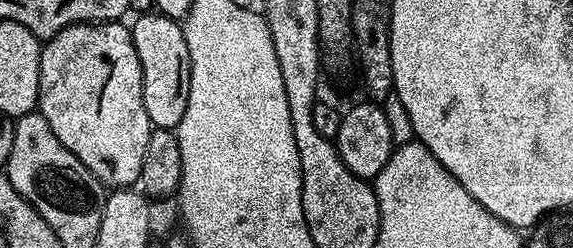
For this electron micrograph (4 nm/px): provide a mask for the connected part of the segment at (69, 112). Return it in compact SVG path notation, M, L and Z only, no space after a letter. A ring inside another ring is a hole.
M111 22L109 24L73 24L60 34L56 34L51 40L41 45L42 57L40 58L40 78L38 79L38 106L37 111L41 112L48 126L52 126L52 134L92 170L92 174L107 189L117 190L128 188L139 183L142 167L144 166L144 150L148 150L148 138L152 131L152 125L148 118L148 110L144 110L144 94L142 93L142 71L140 70L140 58L136 58L136 46L132 42L132 34L129 27L122 22Z

